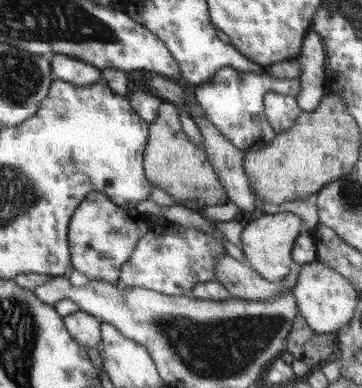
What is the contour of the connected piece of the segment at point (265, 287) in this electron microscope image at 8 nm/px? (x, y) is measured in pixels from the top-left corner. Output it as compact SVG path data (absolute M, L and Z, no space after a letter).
M221 255L214 264L215 281L221 282L231 297L264 301L291 289L293 277L275 283L263 278L253 267L231 255Z

